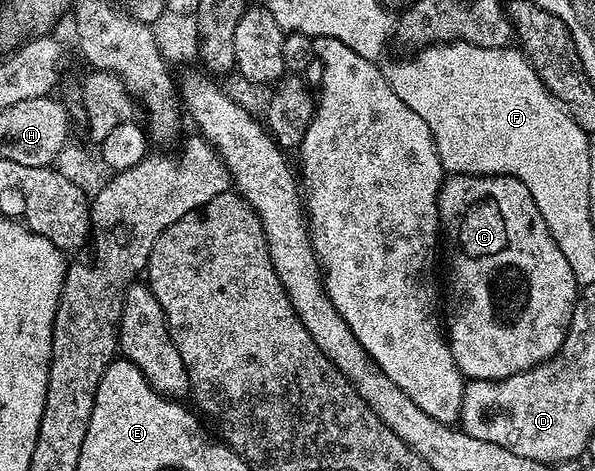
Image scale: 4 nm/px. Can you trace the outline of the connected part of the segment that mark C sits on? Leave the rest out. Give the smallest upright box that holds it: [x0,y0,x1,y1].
[438,177,578,381]

